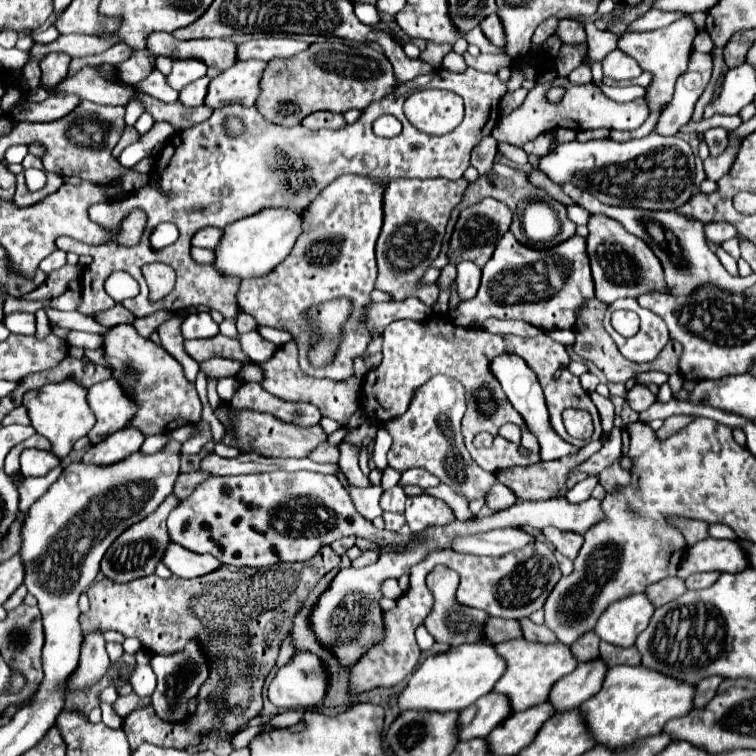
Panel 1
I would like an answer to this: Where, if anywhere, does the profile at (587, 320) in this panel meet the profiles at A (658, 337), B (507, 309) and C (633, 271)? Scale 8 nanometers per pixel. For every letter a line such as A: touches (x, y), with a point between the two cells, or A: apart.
A: touches (619, 349)
B: touches (579, 309)
C: touches (601, 301)

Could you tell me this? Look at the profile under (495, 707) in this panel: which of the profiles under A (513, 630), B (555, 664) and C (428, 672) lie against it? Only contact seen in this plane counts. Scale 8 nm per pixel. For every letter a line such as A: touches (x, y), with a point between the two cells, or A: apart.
A: apart
B: touches (505, 697)
C: touches (475, 700)

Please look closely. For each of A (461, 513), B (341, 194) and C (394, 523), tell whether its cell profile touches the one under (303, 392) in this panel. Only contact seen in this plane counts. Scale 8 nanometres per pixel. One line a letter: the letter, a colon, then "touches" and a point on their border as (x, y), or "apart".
A: apart
B: touches (311, 374)
C: apart

